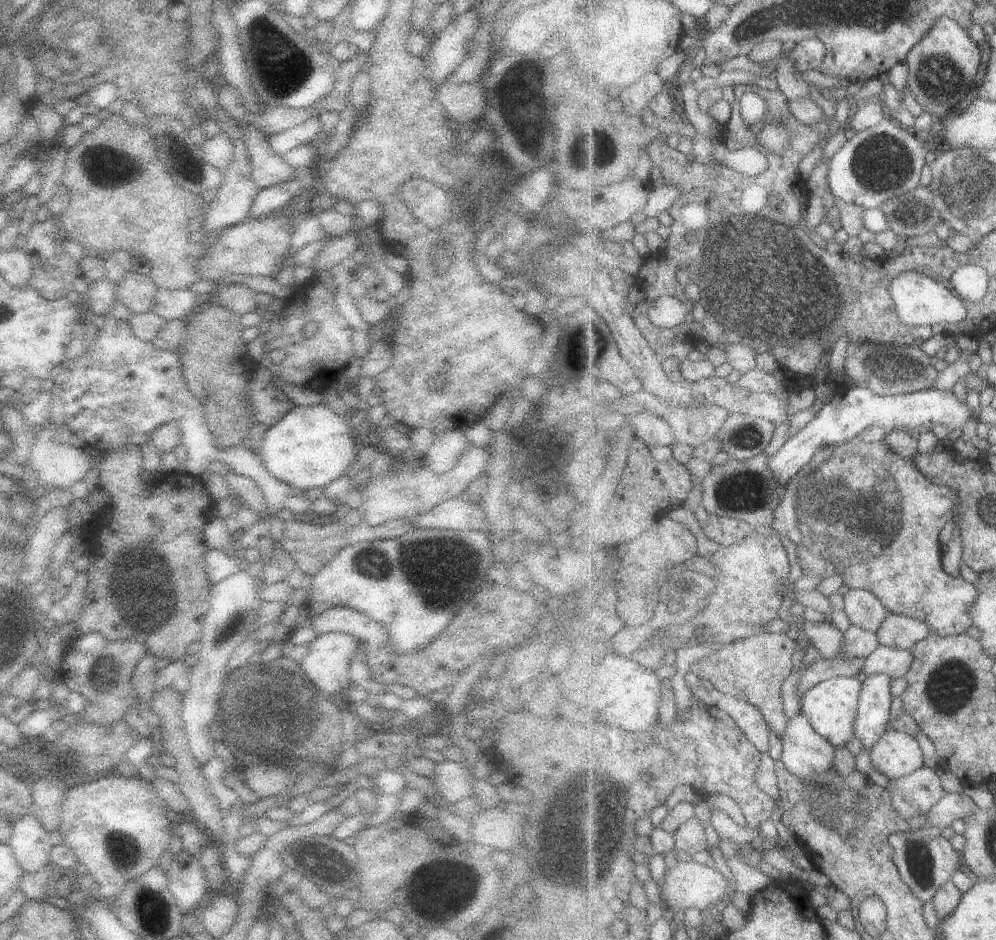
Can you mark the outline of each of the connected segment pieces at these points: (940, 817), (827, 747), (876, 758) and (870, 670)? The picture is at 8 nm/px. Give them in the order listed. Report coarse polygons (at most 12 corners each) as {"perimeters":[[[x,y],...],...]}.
{"perimeters":[[[948,793],[926,814],[940,830],[966,820],[977,809],[964,793]],[[803,712],[791,719],[782,760],[813,784],[828,782],[838,748]],[[890,728],[870,752],[882,775],[926,766],[916,736]],[[882,645],[867,658],[868,677],[910,672],[910,649]]]}

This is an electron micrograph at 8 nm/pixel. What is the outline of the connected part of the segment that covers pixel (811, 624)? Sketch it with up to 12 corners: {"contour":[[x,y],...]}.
{"contour":[[801,619],[800,628],[824,659],[841,654],[845,633],[830,619]]}

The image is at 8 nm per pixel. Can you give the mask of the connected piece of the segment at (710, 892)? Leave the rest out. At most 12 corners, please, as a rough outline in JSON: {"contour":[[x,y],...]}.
{"contour":[[680,862],[662,892],[683,912],[714,906],[739,893],[718,869]]}

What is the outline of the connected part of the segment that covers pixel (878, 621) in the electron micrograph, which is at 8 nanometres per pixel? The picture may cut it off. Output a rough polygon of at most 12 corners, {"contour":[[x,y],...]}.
{"contour":[[872,592],[844,597],[851,623],[878,633],[891,610]]}

